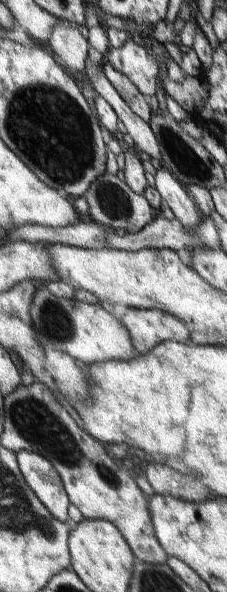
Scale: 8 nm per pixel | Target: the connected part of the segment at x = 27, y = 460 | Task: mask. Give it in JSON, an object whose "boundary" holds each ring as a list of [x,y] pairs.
{"boundary":[[[30,451],[16,453],[16,459],[18,459],[20,473],[24,475],[24,481],[28,483],[32,493],[36,493],[40,503],[52,513],[54,519],[62,523],[70,523],[66,515],[66,509],[70,503],[68,493],[64,491],[64,485],[60,481],[62,475],[56,473],[52,463],[42,455],[30,453]]]}

